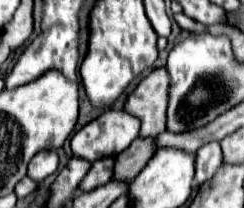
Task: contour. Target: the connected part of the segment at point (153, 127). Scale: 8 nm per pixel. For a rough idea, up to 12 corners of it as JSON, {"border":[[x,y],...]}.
{"border":[[152,70],[130,94],[126,112],[140,136],[166,130],[170,74]]}

